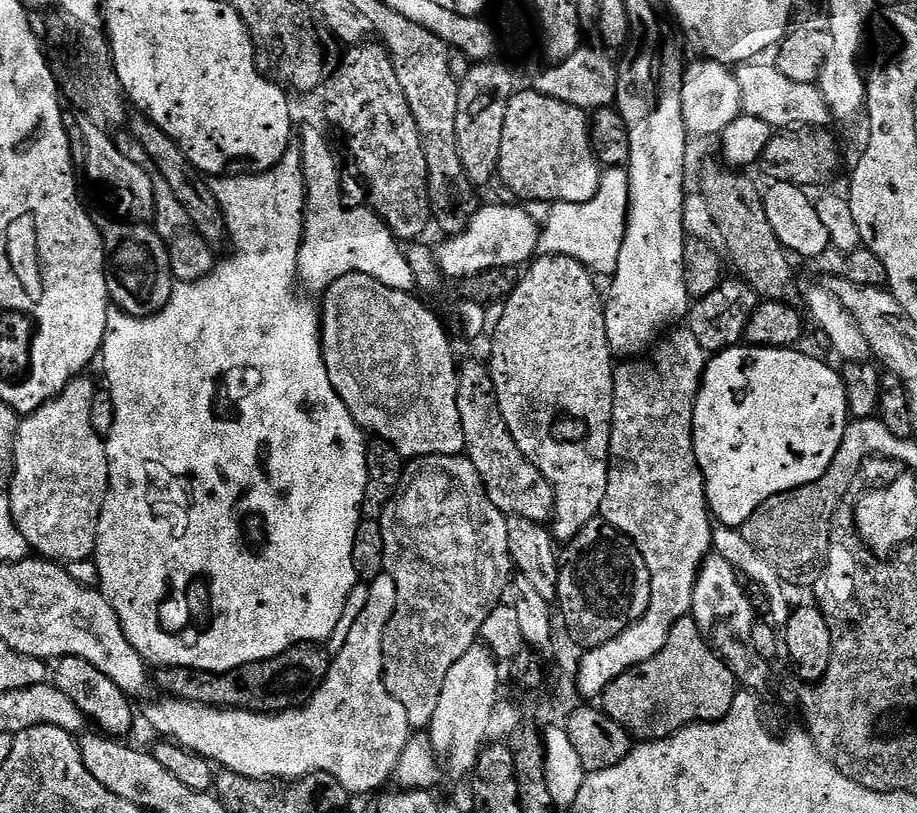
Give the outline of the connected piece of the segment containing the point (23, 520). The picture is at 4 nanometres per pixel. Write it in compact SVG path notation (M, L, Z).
M79 376L67 384L55 400L43 404L36 412L19 421L16 449L12 455L12 487L6 495L16 531L25 538L37 557L53 562L84 560L93 555L96 527L108 493L108 449L102 437L91 426L91 410L97 385Z

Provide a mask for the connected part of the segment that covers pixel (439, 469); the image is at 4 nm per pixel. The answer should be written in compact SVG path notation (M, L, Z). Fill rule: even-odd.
M461 454L458 456L422 456L413 459L407 465L406 479L403 481L402 487L393 496L391 502L385 506L384 513L381 514L379 521L380 533L384 539L384 558L387 567L390 569L390 575L396 580L396 609L388 620L382 638L384 685L394 699L402 702L402 706L408 715L409 725L413 729L424 730L429 727L431 719L434 718L434 712L438 707L439 694L443 690L443 682L446 680L447 674L455 666L455 663L477 643L480 628L501 599L500 571L503 568L511 569L513 567L512 559L508 555L507 519L505 513L499 512L494 506L494 502L490 502L484 482L481 480L474 462L469 460L467 455Z

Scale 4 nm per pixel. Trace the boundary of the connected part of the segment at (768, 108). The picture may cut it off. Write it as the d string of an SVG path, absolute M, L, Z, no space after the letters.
M745 62L735 69L743 115L762 118L773 129L788 130L793 126L812 126L830 120L828 104L815 83L790 82L771 63Z

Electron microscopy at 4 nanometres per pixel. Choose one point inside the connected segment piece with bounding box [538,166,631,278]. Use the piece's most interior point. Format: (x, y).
(592, 233)

